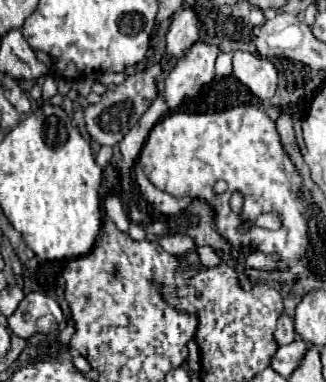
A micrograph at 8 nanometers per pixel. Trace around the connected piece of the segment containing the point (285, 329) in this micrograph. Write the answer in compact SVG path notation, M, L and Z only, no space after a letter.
M282 314L280 320L278 320L278 328L276 328L276 332L274 332L274 338L276 338L278 346L284 346L284 344L292 342L292 340L296 338L296 332L294 332L294 320L288 318L286 314Z

